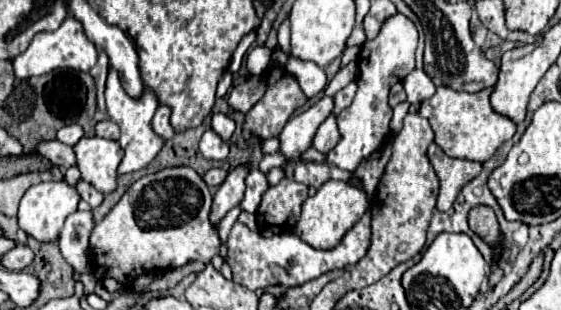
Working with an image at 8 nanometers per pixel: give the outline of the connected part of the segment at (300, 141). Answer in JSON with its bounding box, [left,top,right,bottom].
[279,97,333,161]

